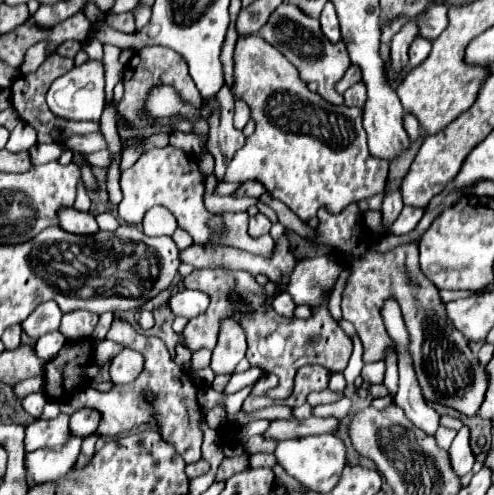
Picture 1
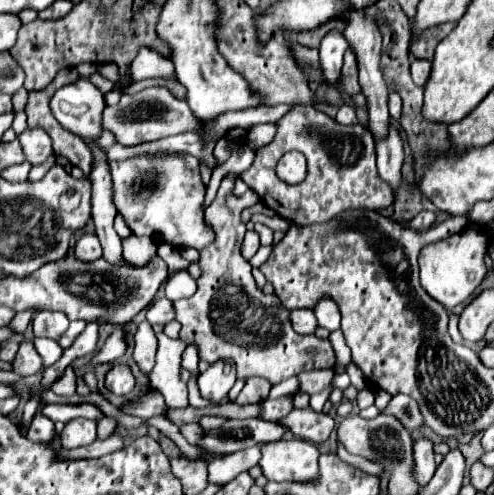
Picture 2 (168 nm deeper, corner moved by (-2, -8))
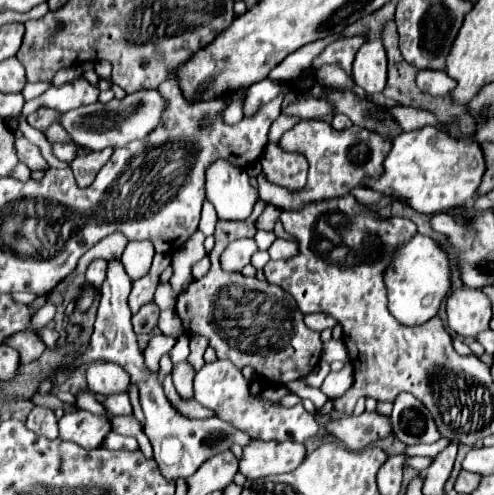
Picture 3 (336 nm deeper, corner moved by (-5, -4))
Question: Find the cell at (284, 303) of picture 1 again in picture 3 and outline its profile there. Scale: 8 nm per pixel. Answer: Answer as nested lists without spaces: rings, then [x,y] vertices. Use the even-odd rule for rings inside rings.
[[[308,314],[306,318],[304,318],[304,322],[308,324],[308,328],[312,328],[312,330],[316,330],[316,332],[322,332],[322,330],[326,330],[326,328],[334,328],[338,322],[332,318],[332,316],[328,316],[328,314]]]

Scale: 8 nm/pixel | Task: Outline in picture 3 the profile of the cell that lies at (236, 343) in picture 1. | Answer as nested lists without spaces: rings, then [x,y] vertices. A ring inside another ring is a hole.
[[[216,360],[212,364],[204,364],[194,378],[194,400],[204,408],[212,410],[214,416],[232,424],[236,430],[246,432],[256,440],[274,440],[274,442],[306,442],[314,438],[320,430],[320,424],[314,414],[306,412],[302,404],[286,408],[280,402],[270,402],[258,398],[250,392],[250,382],[242,376],[242,372],[230,360]]]

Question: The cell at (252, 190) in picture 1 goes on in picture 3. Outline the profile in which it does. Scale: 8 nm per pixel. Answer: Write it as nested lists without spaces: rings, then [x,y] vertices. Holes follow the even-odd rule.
[[[266,206],[264,212],[262,212],[262,216],[258,218],[258,224],[256,224],[258,230],[272,230],[274,224],[276,224],[276,220],[278,220],[278,216],[280,216],[280,210],[278,208]]]

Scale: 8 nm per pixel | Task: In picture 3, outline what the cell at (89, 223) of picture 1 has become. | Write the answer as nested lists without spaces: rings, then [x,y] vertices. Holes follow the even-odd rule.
[[[94,260],[86,270],[86,284],[100,290],[106,280],[106,268],[108,268],[108,264],[104,260]]]

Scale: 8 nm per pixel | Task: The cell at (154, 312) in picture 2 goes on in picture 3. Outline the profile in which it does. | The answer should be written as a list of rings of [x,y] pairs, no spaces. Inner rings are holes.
[[[154,302],[144,304],[136,314],[132,314],[134,332],[136,334],[150,334],[152,328],[156,326],[156,322],[158,322],[158,314],[160,314],[160,310]]]

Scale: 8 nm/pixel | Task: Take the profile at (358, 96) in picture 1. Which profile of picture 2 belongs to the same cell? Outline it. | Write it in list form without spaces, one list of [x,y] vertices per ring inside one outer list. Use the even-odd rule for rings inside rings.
[[[343,104],[335,116],[335,120],[339,120],[339,124],[355,124],[357,122],[357,110],[353,106]]]

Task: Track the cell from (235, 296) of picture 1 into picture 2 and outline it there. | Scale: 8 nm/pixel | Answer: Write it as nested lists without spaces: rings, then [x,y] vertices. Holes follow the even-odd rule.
[[[233,172],[225,174],[225,178],[221,180],[221,186],[219,186],[219,192],[217,192],[215,200],[205,210],[205,220],[207,220],[207,224],[213,226],[217,238],[215,238],[215,242],[209,248],[205,248],[201,252],[199,266],[201,266],[203,274],[197,280],[197,292],[191,298],[173,302],[175,312],[177,312],[177,320],[183,324],[179,338],[187,346],[195,344],[197,350],[199,350],[199,358],[207,360],[209,364],[213,364],[215,360],[221,360],[221,358],[235,360],[237,378],[261,376],[261,378],[267,378],[271,384],[279,384],[285,378],[297,376],[297,372],[303,372],[303,370],[335,368],[335,350],[333,350],[331,342],[327,338],[317,338],[315,334],[309,334],[309,336],[297,334],[291,328],[291,322],[287,318],[287,310],[279,308],[281,302],[277,302],[275,296],[267,296],[261,290],[257,290],[253,274],[251,274],[251,264],[241,254],[241,242],[243,242],[243,236],[247,232],[245,224],[241,222],[241,212],[243,212],[243,208],[253,206],[255,202],[260,201],[260,198],[251,189],[242,197],[235,196],[233,194],[235,178],[237,178],[237,174],[233,174]]]

